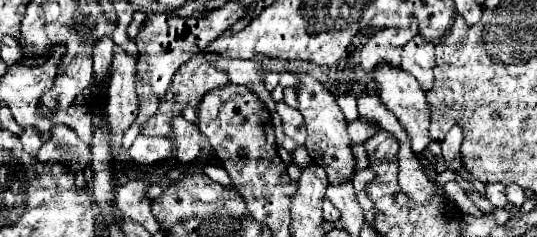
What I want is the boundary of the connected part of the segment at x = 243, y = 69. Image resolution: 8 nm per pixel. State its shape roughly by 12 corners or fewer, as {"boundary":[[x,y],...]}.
{"boundary":[[204,54],[218,70],[228,70],[232,84],[252,90],[270,110],[266,90],[254,60],[232,60]]}

